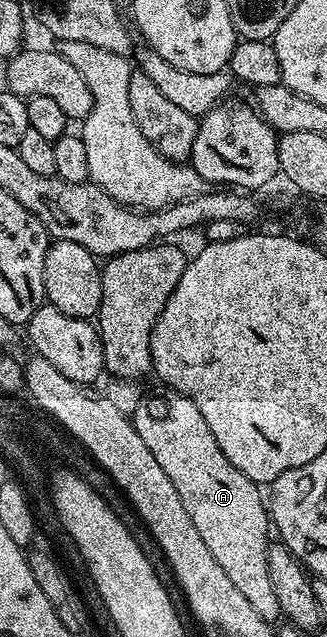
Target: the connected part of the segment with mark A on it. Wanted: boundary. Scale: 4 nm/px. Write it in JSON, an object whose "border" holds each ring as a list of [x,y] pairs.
{"border":[[[165,385],[157,386],[142,394],[140,405],[136,405],[132,416],[136,433],[140,433],[140,437],[144,437],[144,445],[148,445],[148,449],[152,449],[152,457],[156,457],[160,469],[164,469],[164,473],[168,473],[168,477],[172,480],[172,485],[176,485],[176,493],[180,493],[180,501],[184,501],[184,509],[188,509],[188,517],[192,517],[192,525],[196,525],[196,530],[200,532],[204,545],[208,545],[212,557],[216,557],[220,569],[224,569],[224,574],[231,579],[232,585],[236,585],[238,592],[247,599],[248,605],[252,605],[252,609],[256,609],[256,613],[260,613],[260,617],[264,617],[267,621],[277,620],[280,616],[280,604],[276,602],[276,593],[272,590],[272,580],[268,577],[268,547],[272,542],[272,523],[268,518],[268,507],[264,502],[263,492],[262,495],[258,492],[261,491],[259,484],[244,477],[244,473],[240,473],[240,469],[236,469],[236,465],[232,465],[228,461],[228,457],[224,457],[224,453],[220,453],[220,445],[216,445],[216,437],[212,437],[212,429],[208,429],[208,421],[204,421],[200,409],[196,409],[196,405],[192,405],[192,401],[188,401],[188,397],[184,397],[184,393],[174,391]]]}

